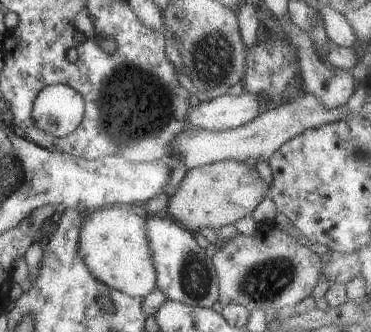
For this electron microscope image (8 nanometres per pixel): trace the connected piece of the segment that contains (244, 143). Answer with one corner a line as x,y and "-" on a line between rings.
306,93
302,98
299,97
296,101
283,103
282,105
275,106
275,108
269,109
261,114
257,114
255,115
255,118
252,118
250,121
247,121
245,124
234,129
227,129
224,131
208,131
193,127
183,129
182,131
179,131
170,142
172,153
170,156
167,156
166,161
167,163
171,162
171,168
173,168
175,162
181,160
185,165
185,168
190,169
223,159
233,159
236,161
245,161
247,158
253,158
253,160
267,160
267,158
275,152
275,149
279,148
280,144
293,138
297,133
318,127
325,123
332,123
339,119
347,118
345,112
346,110
344,106
335,107
334,109
327,108
317,97

